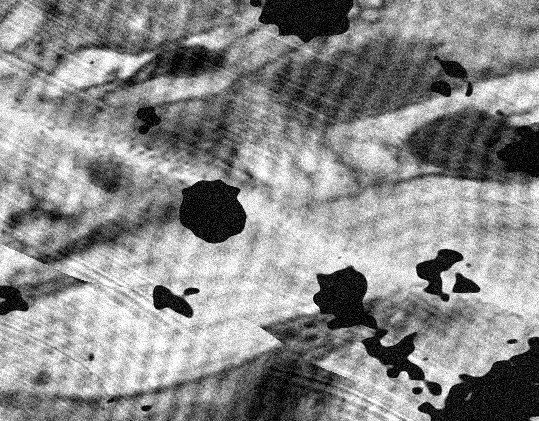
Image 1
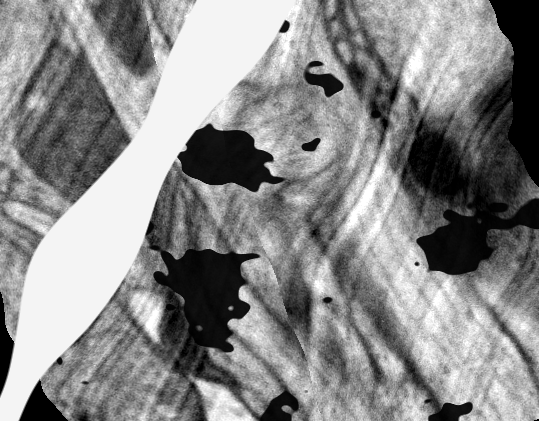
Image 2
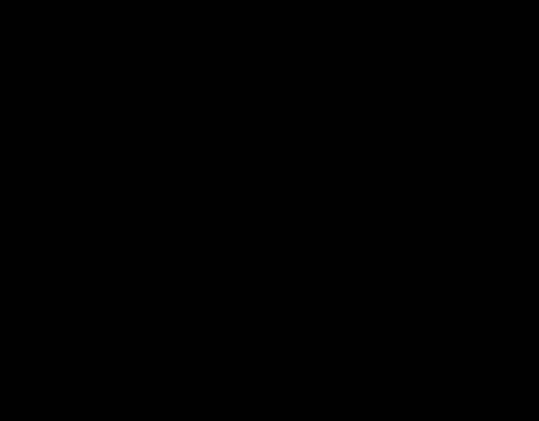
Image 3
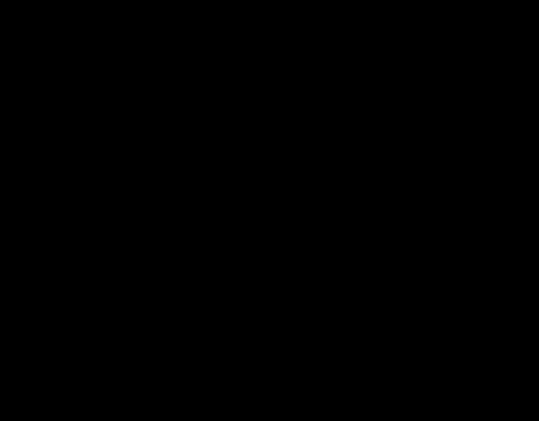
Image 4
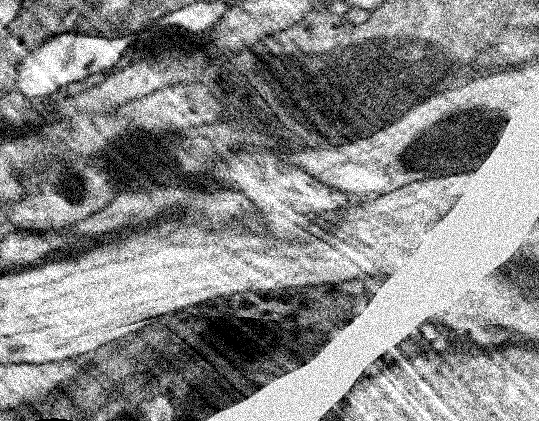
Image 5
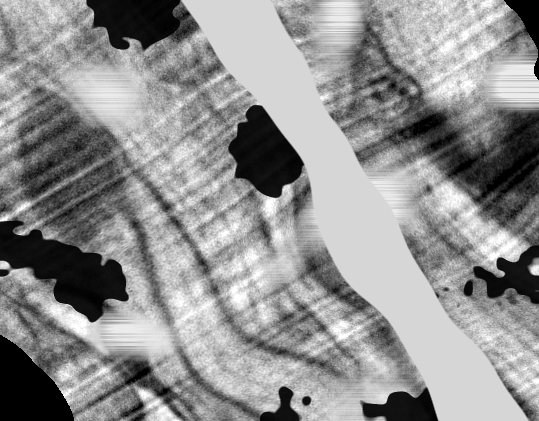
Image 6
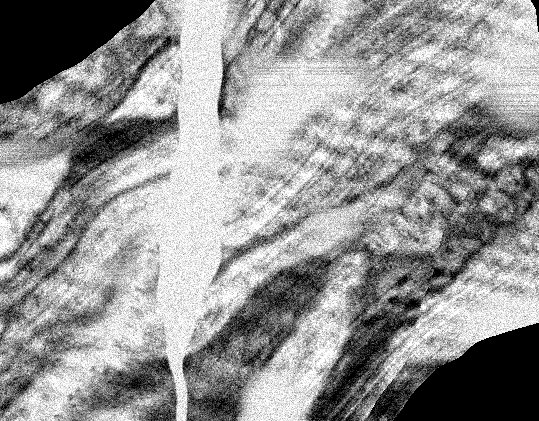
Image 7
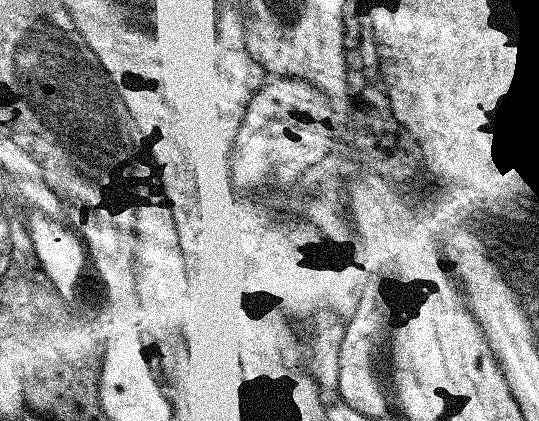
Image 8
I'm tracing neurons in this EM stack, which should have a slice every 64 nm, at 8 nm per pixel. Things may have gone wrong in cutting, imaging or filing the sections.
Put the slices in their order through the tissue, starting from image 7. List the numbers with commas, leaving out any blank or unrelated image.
7, 6, 8, 2, 5, 1

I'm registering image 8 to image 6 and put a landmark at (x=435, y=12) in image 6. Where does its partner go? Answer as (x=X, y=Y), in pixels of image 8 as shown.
(x=459, y=81)

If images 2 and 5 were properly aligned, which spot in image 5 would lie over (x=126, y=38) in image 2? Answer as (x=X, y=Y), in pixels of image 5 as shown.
(x=436, y=143)

